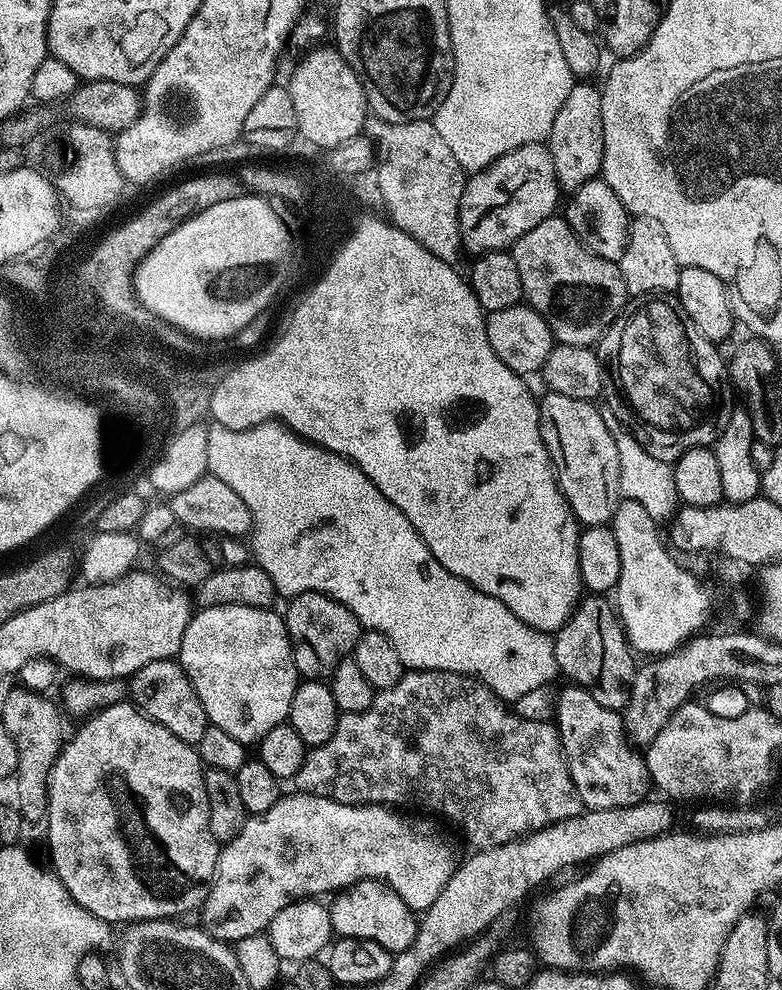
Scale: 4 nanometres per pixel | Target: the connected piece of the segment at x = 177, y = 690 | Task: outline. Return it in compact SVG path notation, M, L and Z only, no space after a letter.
M175 659L150 662L150 666L142 666L130 678L130 700L144 715L149 716L158 726L166 726L174 738L182 738L182 742L196 745L202 742L202 734L210 727L206 710L202 710L202 702L198 702L198 694Z

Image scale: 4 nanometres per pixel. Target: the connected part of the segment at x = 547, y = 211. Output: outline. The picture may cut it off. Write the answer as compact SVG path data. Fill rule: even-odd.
M547 143L518 146L510 154L502 154L481 172L467 177L460 202L460 243L463 251L478 257L483 252L511 249L526 230L534 230L538 222L557 211L562 189L554 174L554 158Z

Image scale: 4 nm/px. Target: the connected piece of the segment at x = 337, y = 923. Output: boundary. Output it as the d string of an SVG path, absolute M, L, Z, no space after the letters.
M360 880L348 888L342 888L331 897L330 922L333 933L337 937L349 936L350 938L362 938L370 942L378 942L390 953L401 952L414 942L417 913L388 884L381 880Z

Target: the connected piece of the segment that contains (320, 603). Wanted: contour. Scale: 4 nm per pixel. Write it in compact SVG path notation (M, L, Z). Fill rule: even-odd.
M303 592L287 601L284 625L292 643L292 661L304 680L327 681L340 660L351 657L362 631L360 620L342 602L321 592Z

